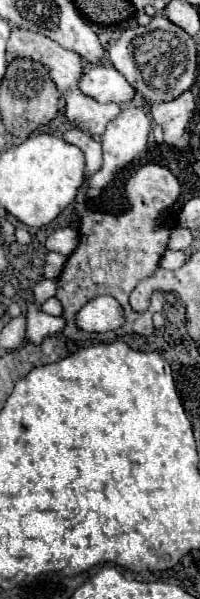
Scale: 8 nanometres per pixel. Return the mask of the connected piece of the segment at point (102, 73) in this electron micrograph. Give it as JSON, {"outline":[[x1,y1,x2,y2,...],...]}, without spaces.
{"outline":[[96,65,84,73,80,91,98,103,126,103,136,95,136,89,114,67,106,65]]}

